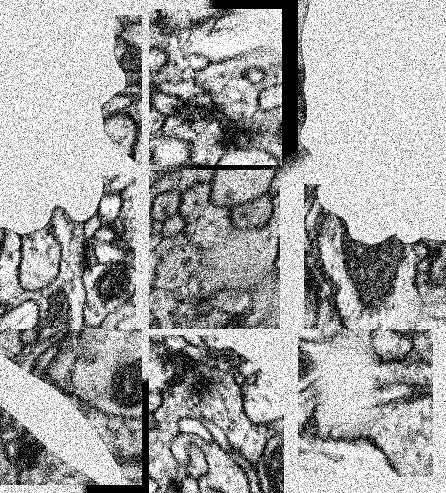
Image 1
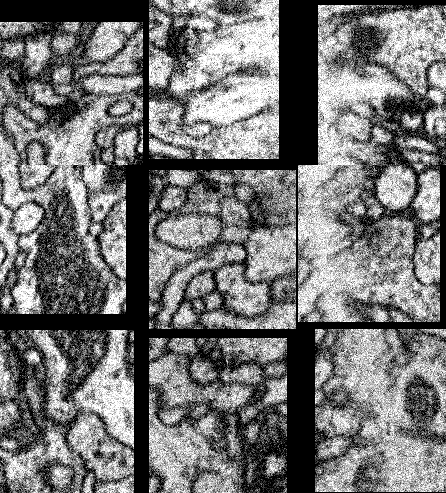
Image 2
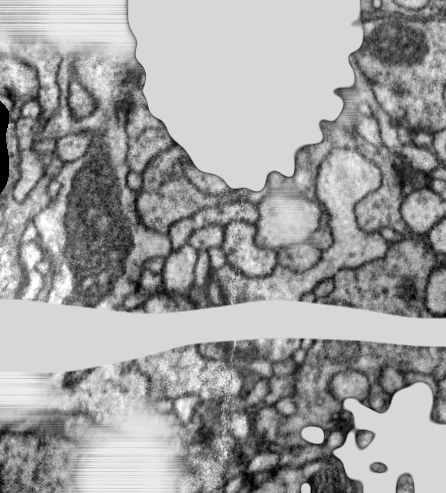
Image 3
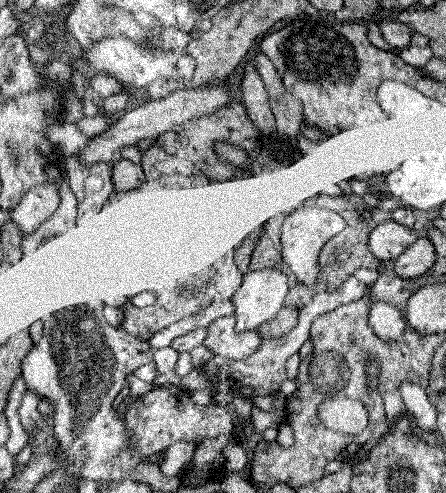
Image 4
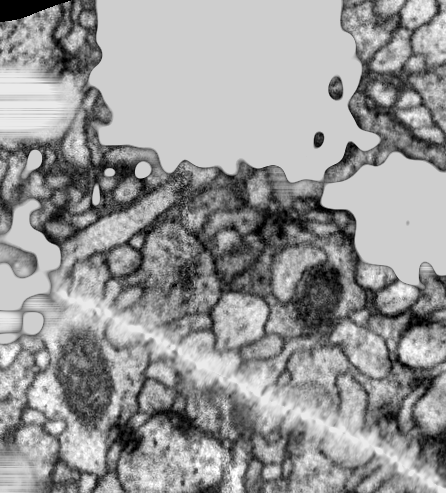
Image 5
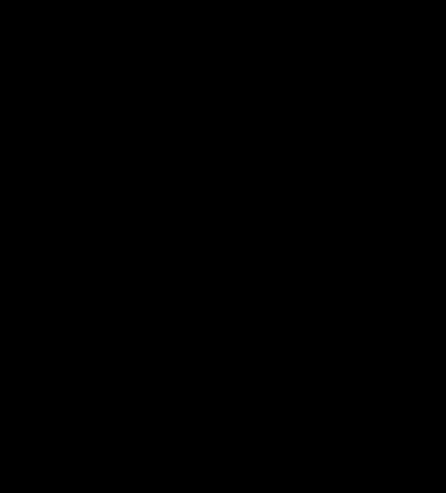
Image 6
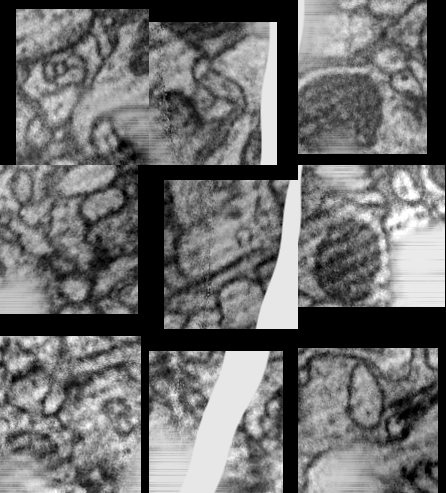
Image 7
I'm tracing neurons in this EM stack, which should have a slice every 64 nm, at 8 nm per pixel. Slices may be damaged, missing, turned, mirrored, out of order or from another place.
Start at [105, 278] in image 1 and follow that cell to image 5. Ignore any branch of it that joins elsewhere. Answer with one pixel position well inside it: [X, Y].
[90, 278]

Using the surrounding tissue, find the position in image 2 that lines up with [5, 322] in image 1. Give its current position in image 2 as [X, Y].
[7, 226]

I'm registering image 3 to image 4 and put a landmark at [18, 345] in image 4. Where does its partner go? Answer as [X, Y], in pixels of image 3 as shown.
[37, 202]

